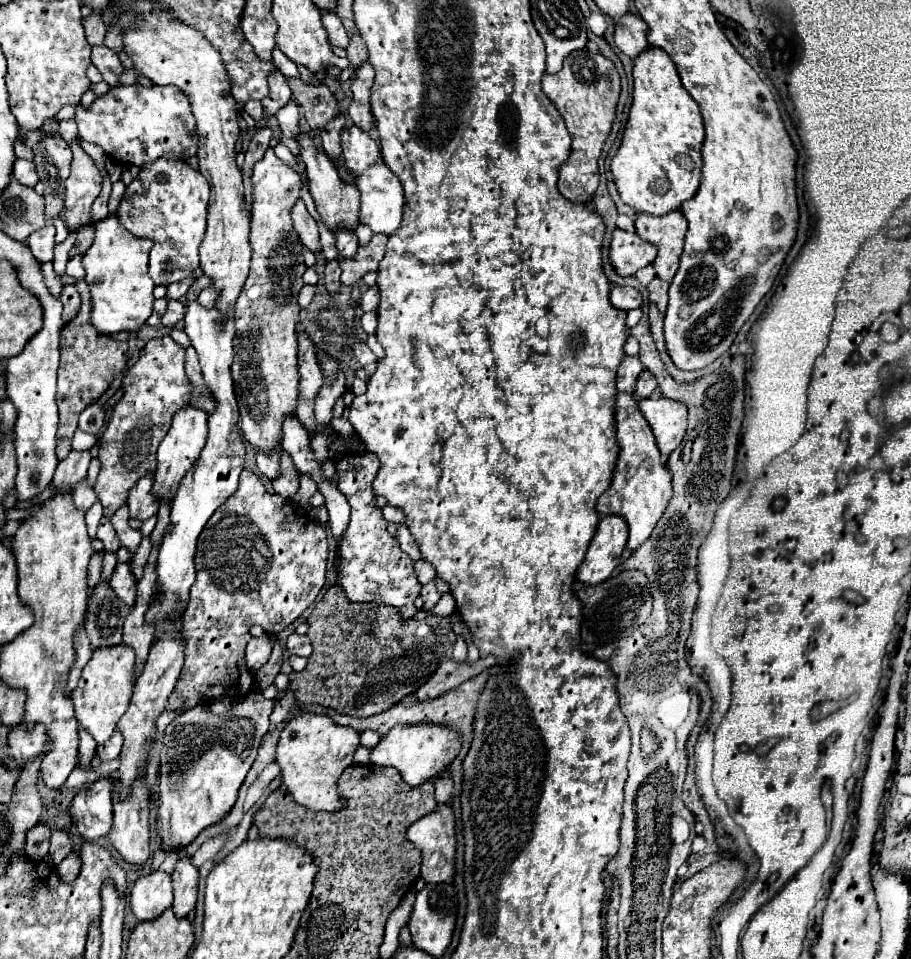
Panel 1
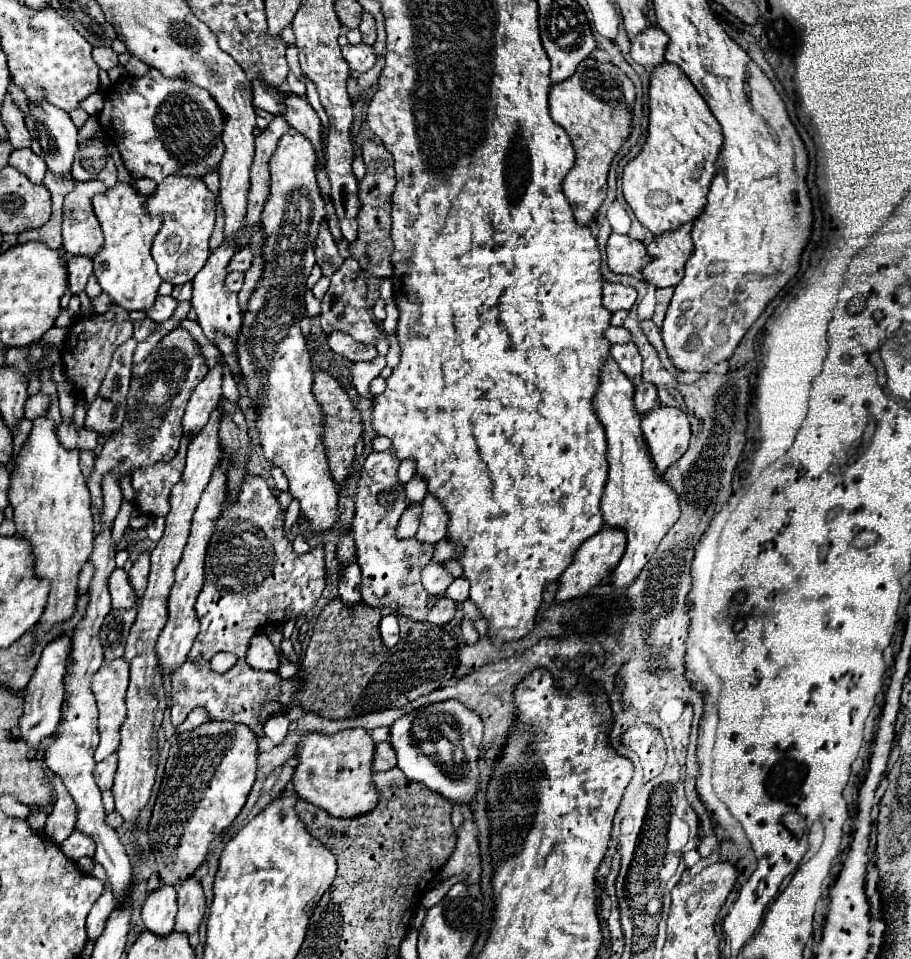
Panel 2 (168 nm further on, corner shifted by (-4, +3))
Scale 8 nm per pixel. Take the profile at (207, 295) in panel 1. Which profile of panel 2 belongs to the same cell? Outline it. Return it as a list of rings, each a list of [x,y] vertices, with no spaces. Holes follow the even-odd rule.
[[[230,272],[230,274],[226,276],[226,286],[228,286],[232,292],[240,292],[242,284],[244,284],[244,272]]]

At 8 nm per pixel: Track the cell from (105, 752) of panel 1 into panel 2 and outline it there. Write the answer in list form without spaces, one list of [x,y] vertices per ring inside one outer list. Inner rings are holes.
[[[112,754],[112,756],[108,756],[104,762],[98,762],[98,764],[96,764],[94,776],[96,776],[96,784],[98,784],[98,788],[100,788],[102,792],[112,788],[112,780],[114,780],[114,774],[116,774],[116,764],[118,764],[116,754]]]

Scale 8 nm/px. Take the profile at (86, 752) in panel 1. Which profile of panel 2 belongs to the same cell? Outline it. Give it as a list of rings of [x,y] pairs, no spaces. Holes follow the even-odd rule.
[[[108,472],[102,478],[102,496],[104,496],[104,506],[100,510],[100,532],[94,538],[94,550],[92,556],[88,558],[94,564],[94,576],[90,582],[90,590],[88,590],[88,608],[84,618],[80,620],[80,624],[74,628],[74,636],[72,636],[72,666],[66,670],[64,674],[64,690],[66,690],[66,700],[64,700],[64,714],[62,714],[62,722],[56,728],[56,738],[54,742],[46,748],[44,752],[44,764],[48,770],[52,770],[56,776],[62,778],[64,786],[68,788],[70,796],[74,798],[74,802],[78,804],[78,820],[76,820],[76,830],[88,834],[94,842],[96,842],[96,854],[94,854],[94,862],[102,864],[108,876],[108,882],[112,884],[114,890],[114,898],[120,902],[126,898],[128,894],[128,886],[132,880],[132,864],[130,858],[126,854],[124,844],[118,838],[118,832],[114,828],[110,828],[104,822],[104,806],[102,806],[102,796],[100,790],[94,782],[94,750],[98,744],[98,728],[96,728],[96,720],[98,720],[98,712],[96,712],[96,704],[94,704],[94,694],[90,690],[90,682],[92,676],[100,670],[100,664],[104,664],[104,650],[100,644],[100,628],[104,624],[104,616],[108,616],[110,612],[110,594],[108,594],[108,578],[112,574],[114,566],[114,556],[116,556],[116,548],[112,544],[112,526],[114,526],[114,518],[120,510],[120,502],[122,502],[122,492],[120,492],[120,482],[118,482],[118,474]]]

